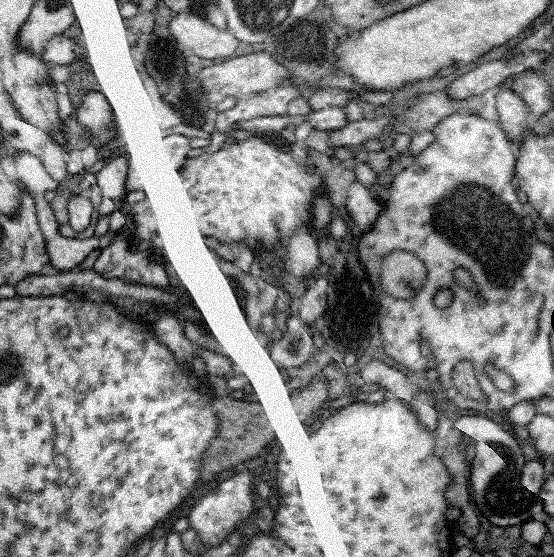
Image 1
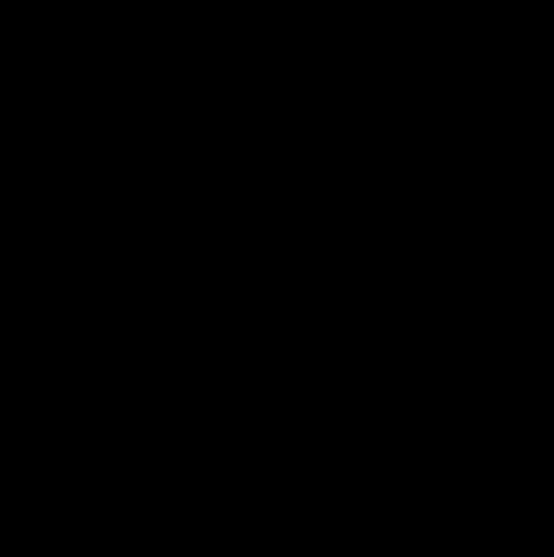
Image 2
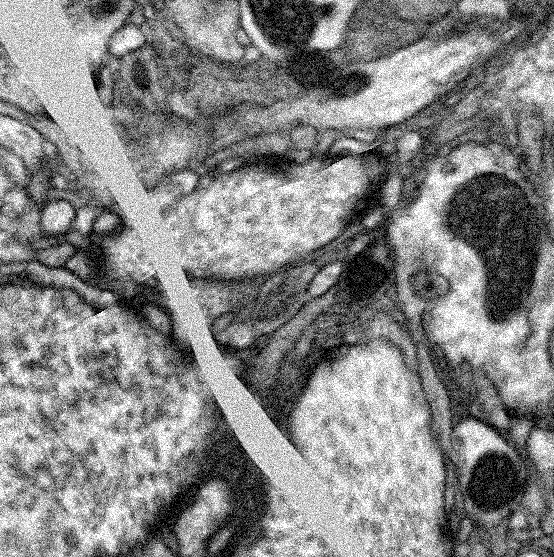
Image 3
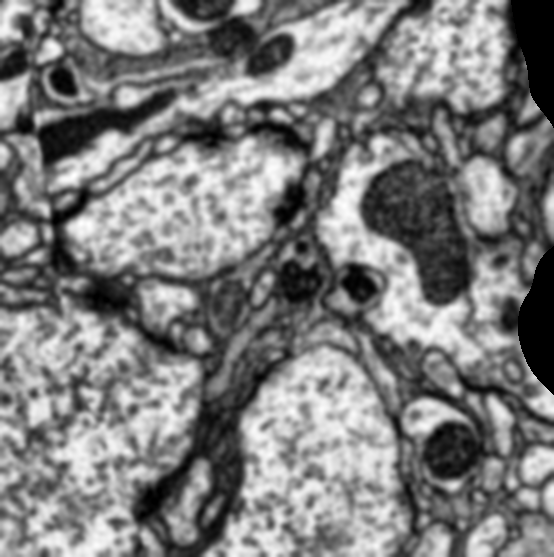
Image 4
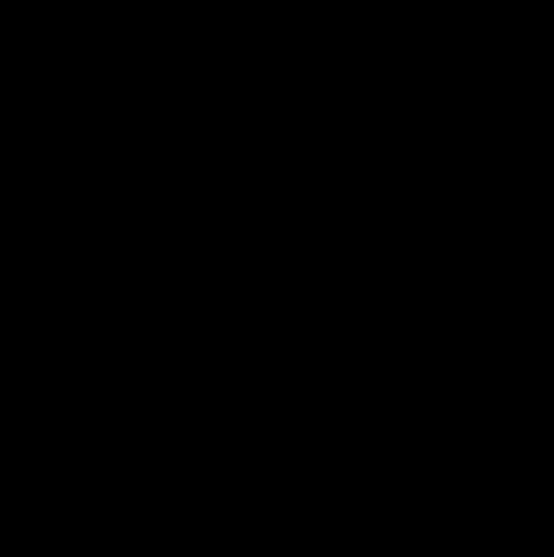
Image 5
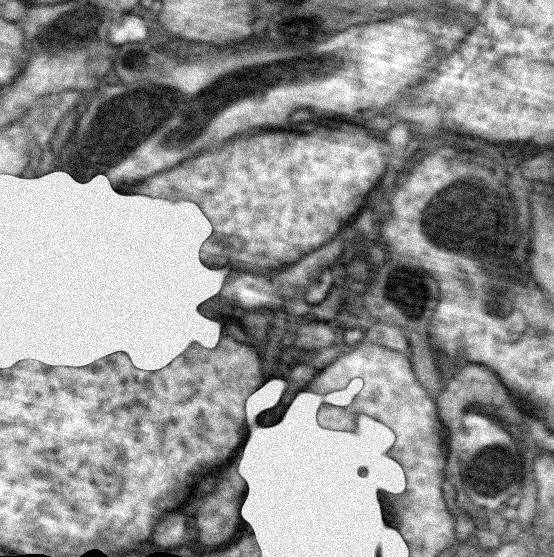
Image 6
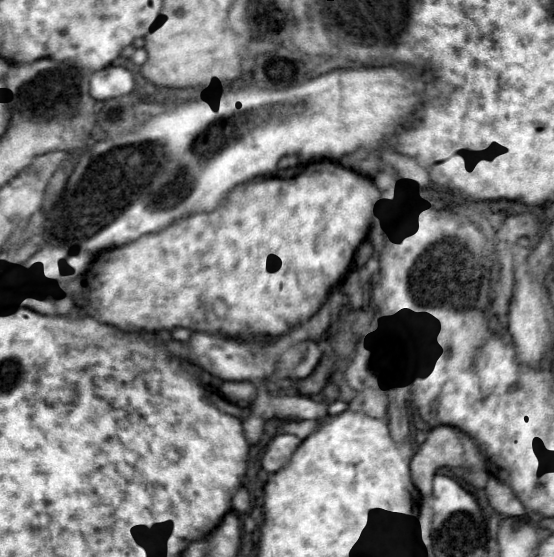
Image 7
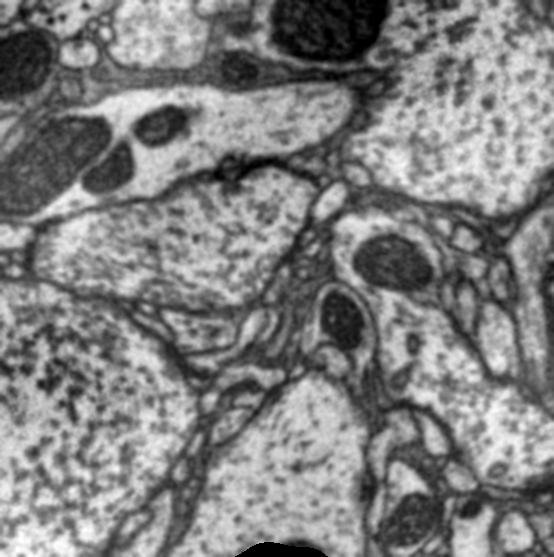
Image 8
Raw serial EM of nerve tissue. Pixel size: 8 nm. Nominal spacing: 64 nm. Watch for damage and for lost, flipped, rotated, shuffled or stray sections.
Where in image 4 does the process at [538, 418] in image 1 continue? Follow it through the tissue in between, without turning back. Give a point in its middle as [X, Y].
[503, 419]

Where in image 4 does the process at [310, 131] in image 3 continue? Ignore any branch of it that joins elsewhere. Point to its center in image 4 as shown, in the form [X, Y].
[230, 116]

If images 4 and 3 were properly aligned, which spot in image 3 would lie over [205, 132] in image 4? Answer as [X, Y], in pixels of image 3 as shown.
[269, 153]

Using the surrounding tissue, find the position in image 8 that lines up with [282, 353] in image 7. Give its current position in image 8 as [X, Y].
[243, 322]

